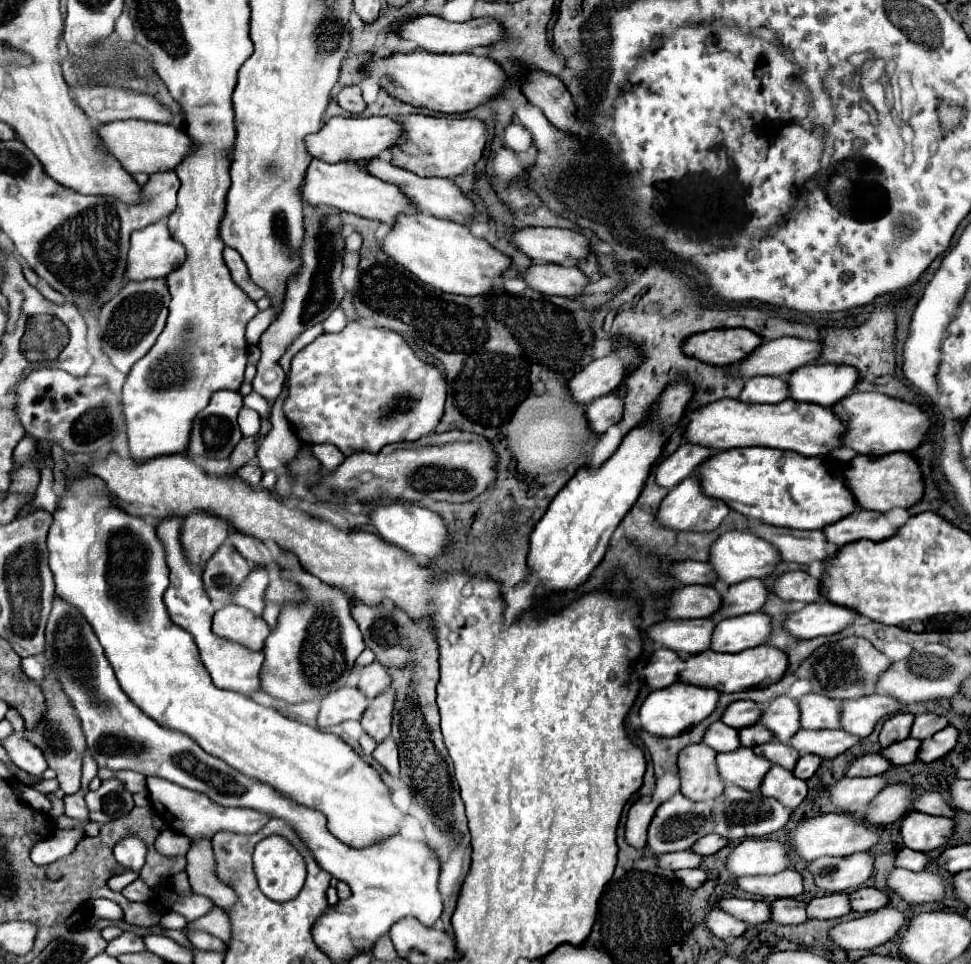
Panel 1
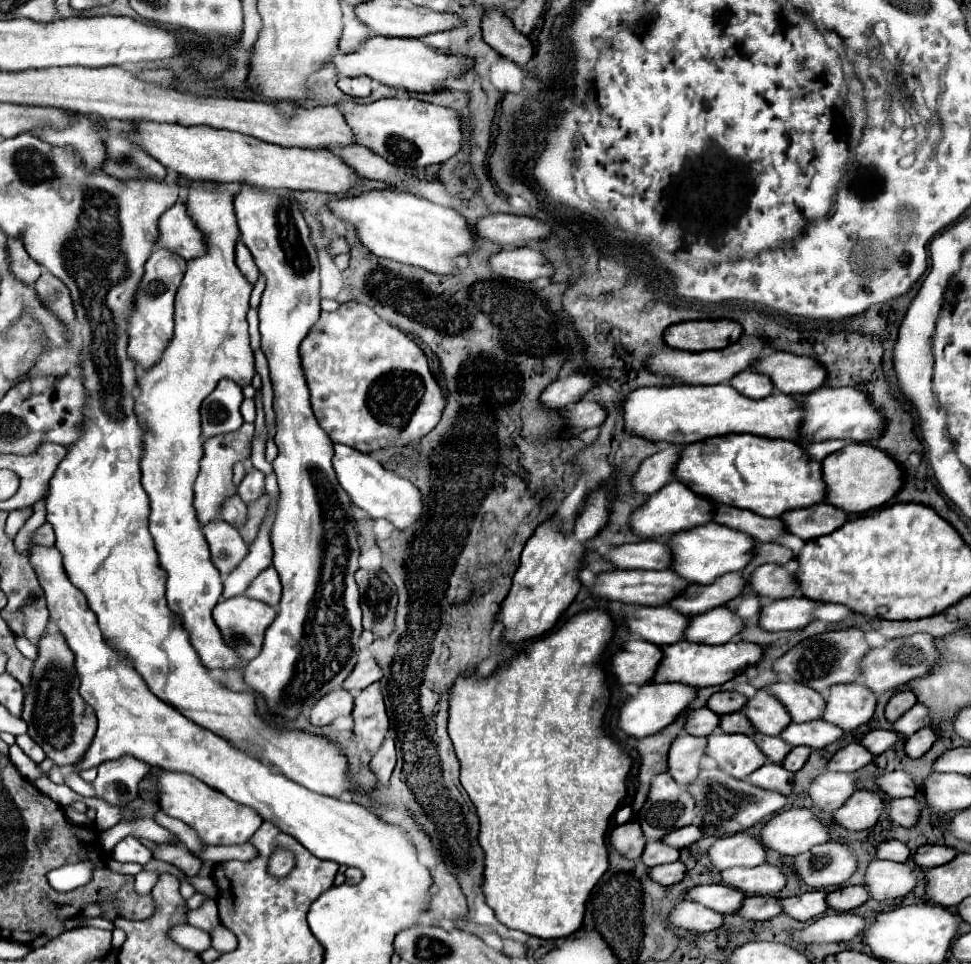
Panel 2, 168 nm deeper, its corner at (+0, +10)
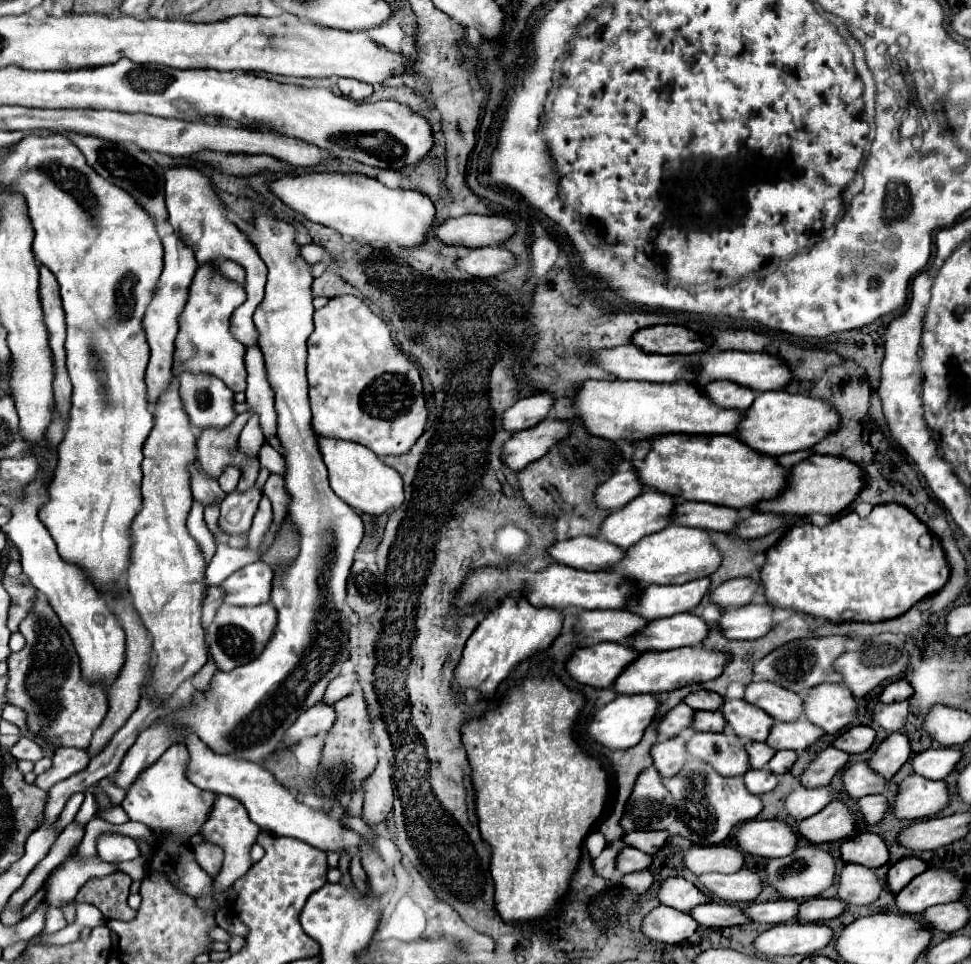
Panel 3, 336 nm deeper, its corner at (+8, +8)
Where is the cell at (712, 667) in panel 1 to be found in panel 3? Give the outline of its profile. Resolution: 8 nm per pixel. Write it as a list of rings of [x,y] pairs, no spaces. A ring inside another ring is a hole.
[[[681,647],[681,649],[669,649],[669,651],[645,651],[635,659],[623,675],[615,681],[615,689],[619,693],[667,693],[691,683],[705,683],[707,679],[717,679],[719,673],[723,673],[723,667],[729,663],[729,653],[709,651],[705,647]]]

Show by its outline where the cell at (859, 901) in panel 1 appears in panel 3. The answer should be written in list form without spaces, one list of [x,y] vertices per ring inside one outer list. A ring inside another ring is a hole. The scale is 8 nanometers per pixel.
[[[833,897],[833,899],[807,899],[799,905],[799,919],[801,921],[823,921],[823,919],[833,919],[839,917],[845,911],[847,903]]]

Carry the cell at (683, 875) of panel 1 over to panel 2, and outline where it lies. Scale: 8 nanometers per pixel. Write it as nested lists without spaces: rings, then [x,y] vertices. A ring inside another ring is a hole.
[[[675,861],[675,863],[667,863],[667,865],[655,865],[651,867],[649,871],[649,877],[651,881],[667,887],[667,885],[673,885],[677,881],[683,879],[683,873],[685,873],[685,865],[681,861]]]

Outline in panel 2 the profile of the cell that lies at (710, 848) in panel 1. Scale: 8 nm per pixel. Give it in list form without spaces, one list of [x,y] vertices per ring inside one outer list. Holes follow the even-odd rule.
[[[689,825],[683,829],[675,829],[675,833],[667,833],[667,837],[663,837],[663,843],[671,845],[675,849],[683,849],[683,847],[689,847],[691,843],[695,843],[697,839],[701,839],[701,829],[695,825]]]

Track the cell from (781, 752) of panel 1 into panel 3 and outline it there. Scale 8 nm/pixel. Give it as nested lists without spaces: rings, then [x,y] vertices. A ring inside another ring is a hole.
[[[747,741],[745,743],[747,755],[749,755],[749,765],[753,769],[765,769],[767,763],[771,761],[771,757],[775,755],[775,749],[769,747],[767,743],[755,743],[755,741]]]

